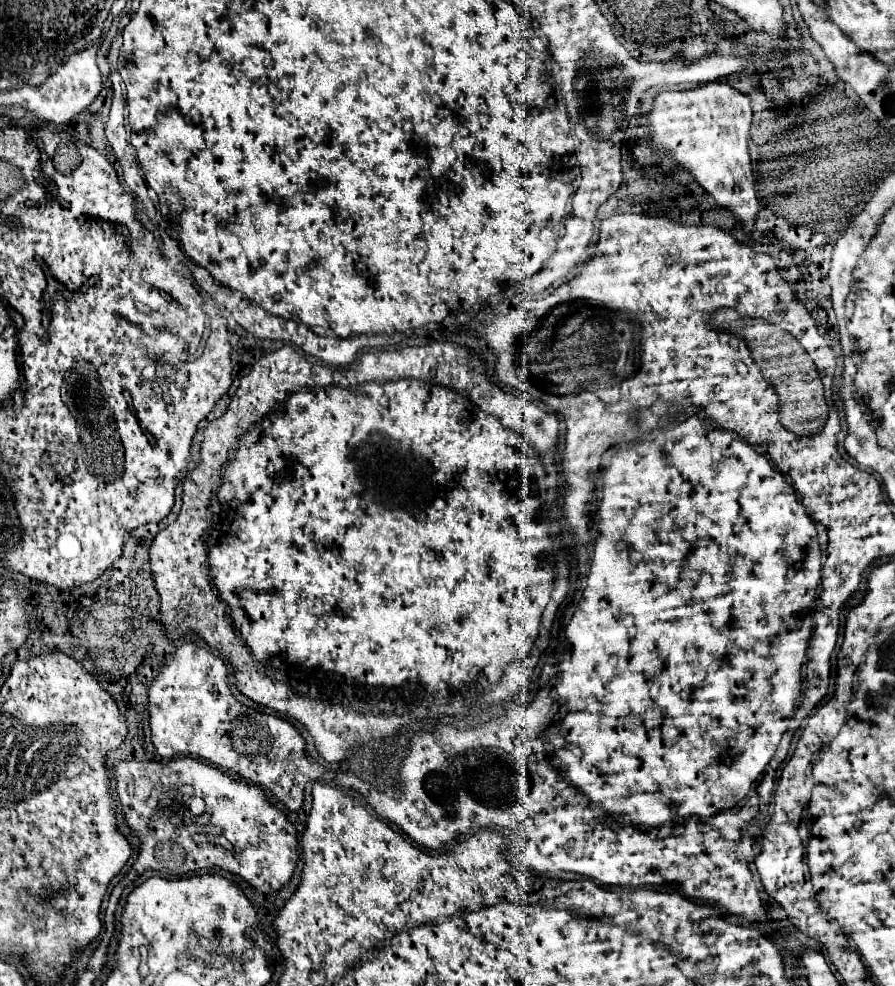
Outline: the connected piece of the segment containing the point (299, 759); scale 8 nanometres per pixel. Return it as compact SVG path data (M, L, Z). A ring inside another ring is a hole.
M182 643L174 653L166 655L158 677L150 685L150 725L154 747L162 757L170 759L186 753L206 759L222 769L228 769L230 773L238 773L240 777L260 785L262 789L268 789L290 811L298 811L302 807L306 783L322 779L322 765L308 757L304 739L298 729L278 715L262 715L238 703L228 687L224 661L214 657L210 651L196 647L196 643Z

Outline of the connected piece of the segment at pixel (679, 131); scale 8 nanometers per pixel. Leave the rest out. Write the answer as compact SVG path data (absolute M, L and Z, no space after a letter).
M722 81L706 83L690 91L660 93L654 99L654 111L648 115L648 121L652 131L648 145L652 149L670 149L672 159L692 173L720 207L732 211L750 235L760 211L748 155L750 97Z

